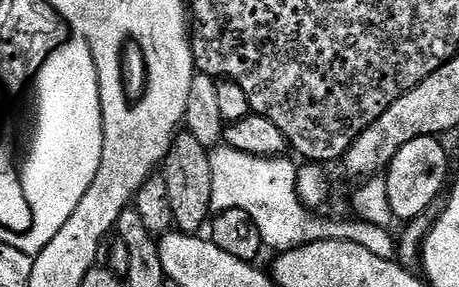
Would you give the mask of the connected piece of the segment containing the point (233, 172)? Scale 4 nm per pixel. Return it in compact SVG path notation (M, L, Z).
M216 147L210 152L211 174L213 175L213 214L222 211L237 209L246 211L254 223L258 223L258 231L262 235L265 246L270 250L283 251L286 249L295 249L296 247L310 242L318 241L346 241L357 243L360 247L373 252L379 258L393 260L397 254L398 247L394 237L384 229L388 224L394 221L392 208L390 207L390 197L388 195L387 180L379 176L367 178L364 185L356 193L356 213L364 221L330 221L320 218L319 214L309 211L297 197L297 164L287 161L287 156L279 157L255 157L246 155L242 151L234 151L227 147Z

